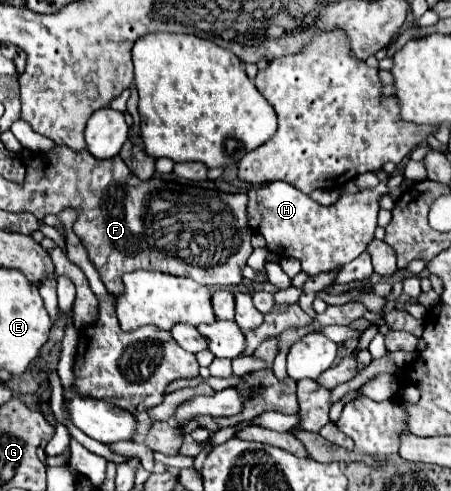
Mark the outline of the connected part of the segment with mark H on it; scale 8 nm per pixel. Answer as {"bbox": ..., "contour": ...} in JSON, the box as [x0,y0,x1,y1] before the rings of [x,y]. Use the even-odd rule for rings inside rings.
{"bbox":[248,181,388,275],"contour":[[[272,181],[262,189],[250,189],[248,215],[250,227],[264,235],[266,249],[278,257],[296,257],[308,275],[330,271],[358,257],[376,229],[378,199],[388,193],[386,183],[374,189],[348,193],[344,191],[334,205],[320,205],[286,181]]]}

